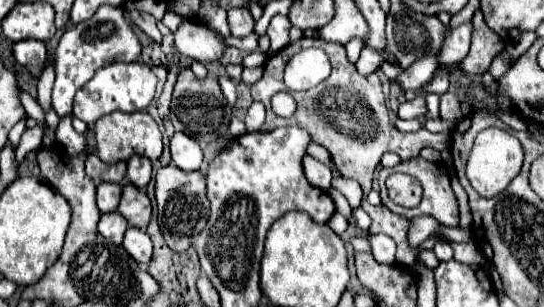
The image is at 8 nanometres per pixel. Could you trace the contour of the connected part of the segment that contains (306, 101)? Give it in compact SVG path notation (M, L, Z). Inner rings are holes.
M303 37L303 39L287 45L279 53L271 55L267 59L267 63L265 63L263 77L251 87L251 95L253 95L253 101L261 101L265 105L265 109L267 109L267 121L265 121L265 127L263 127L265 131L273 131L279 125L299 125L301 129L305 129L311 135L313 141L317 141L319 145L323 145L331 153L331 157L335 161L341 177L355 179L361 185L361 189L363 189L363 203L361 203L361 207L373 219L373 225L371 225L369 231L371 233L385 233L385 235L389 235L397 243L397 263L413 267L415 251L411 249L411 243L407 239L407 231L409 231L411 221L407 217L393 215L383 205L379 205L379 207L373 206L367 201L367 195L371 191L373 171L379 165L381 155L387 153L387 151L403 149L403 155L399 155L401 159L419 155L419 151L423 147L433 147L437 151L445 151L445 149L449 149L449 137L443 135L443 133L433 135L427 129L419 129L417 133L401 133L399 129L395 129L391 125L391 121L389 121L389 109L387 109L383 91L381 91L379 77L375 73L359 75L355 65L351 65L347 61L343 45L327 43L327 41L321 41L317 37L313 37L313 39ZM307 47L319 47L319 49L323 49L329 55L329 61L331 61L331 67L333 67L331 75L321 85L317 85L317 87L309 89L309 91L299 93L297 111L293 113L293 117L279 117L271 109L271 97L275 93L283 91L283 69L285 69L287 59L293 55L293 49L307 49Z

